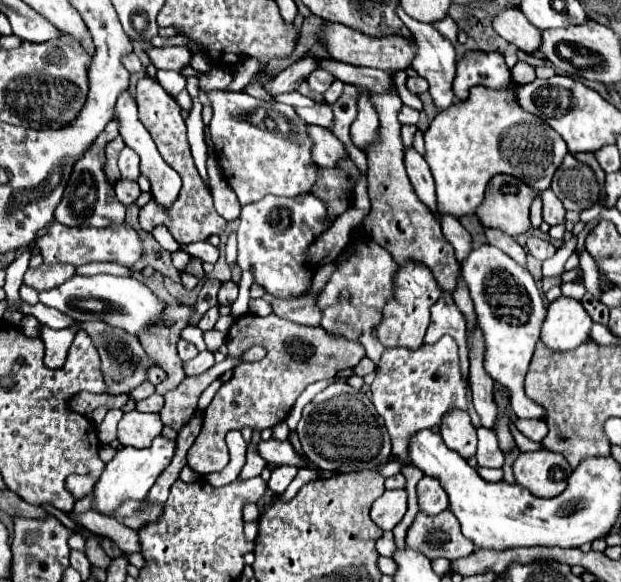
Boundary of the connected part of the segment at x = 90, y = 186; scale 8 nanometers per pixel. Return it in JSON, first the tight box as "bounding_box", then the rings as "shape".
{"bounding_box":[55,121,125,227],"shape":[[[111,121],[105,131],[99,135],[97,143],[85,153],[81,161],[77,161],[73,175],[65,187],[63,199],[55,209],[55,221],[61,221],[61,225],[71,225],[71,227],[109,227],[109,225],[119,225],[125,219],[125,207],[117,201],[115,191],[111,185],[107,185],[105,175],[103,175],[103,149],[105,145],[117,137],[117,121]]]}

